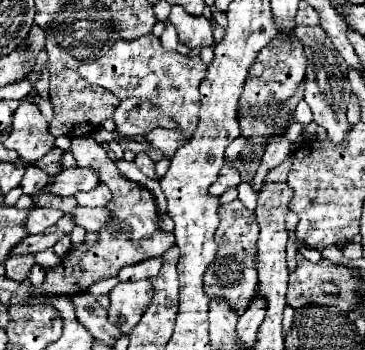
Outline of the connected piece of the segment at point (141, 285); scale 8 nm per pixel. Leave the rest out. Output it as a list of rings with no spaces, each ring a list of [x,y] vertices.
[[[149,280],[119,282],[111,290],[109,298],[109,322],[127,334],[141,320],[145,308],[151,304],[153,288]]]

